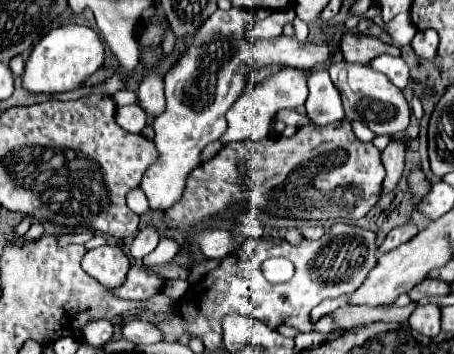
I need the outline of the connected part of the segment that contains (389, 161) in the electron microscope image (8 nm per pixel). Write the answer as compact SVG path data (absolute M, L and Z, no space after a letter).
M392 139L388 147L382 151L382 163L386 167L386 179L384 179L384 189L382 193L388 193L396 187L398 179L402 177L404 171L404 151L406 151L406 141L404 139Z

